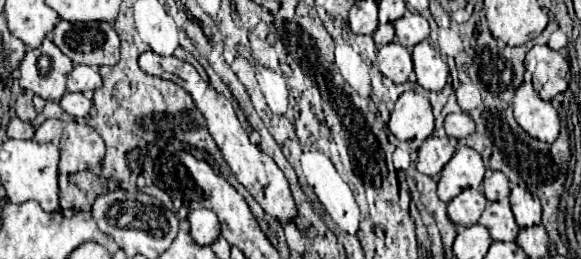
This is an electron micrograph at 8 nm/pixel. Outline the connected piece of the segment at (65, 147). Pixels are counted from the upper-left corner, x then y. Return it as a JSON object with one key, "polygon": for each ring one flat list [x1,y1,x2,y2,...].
{"polygon":[[46,120,36,128,36,142,52,142,60,150,60,174,80,172,84,168,98,170,104,160,104,140,88,124,76,120]]}

